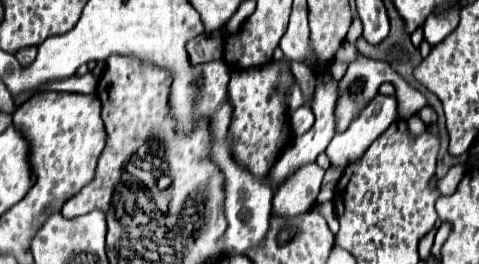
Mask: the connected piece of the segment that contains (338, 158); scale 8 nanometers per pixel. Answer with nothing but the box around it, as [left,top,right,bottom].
[326,94,396,168]

